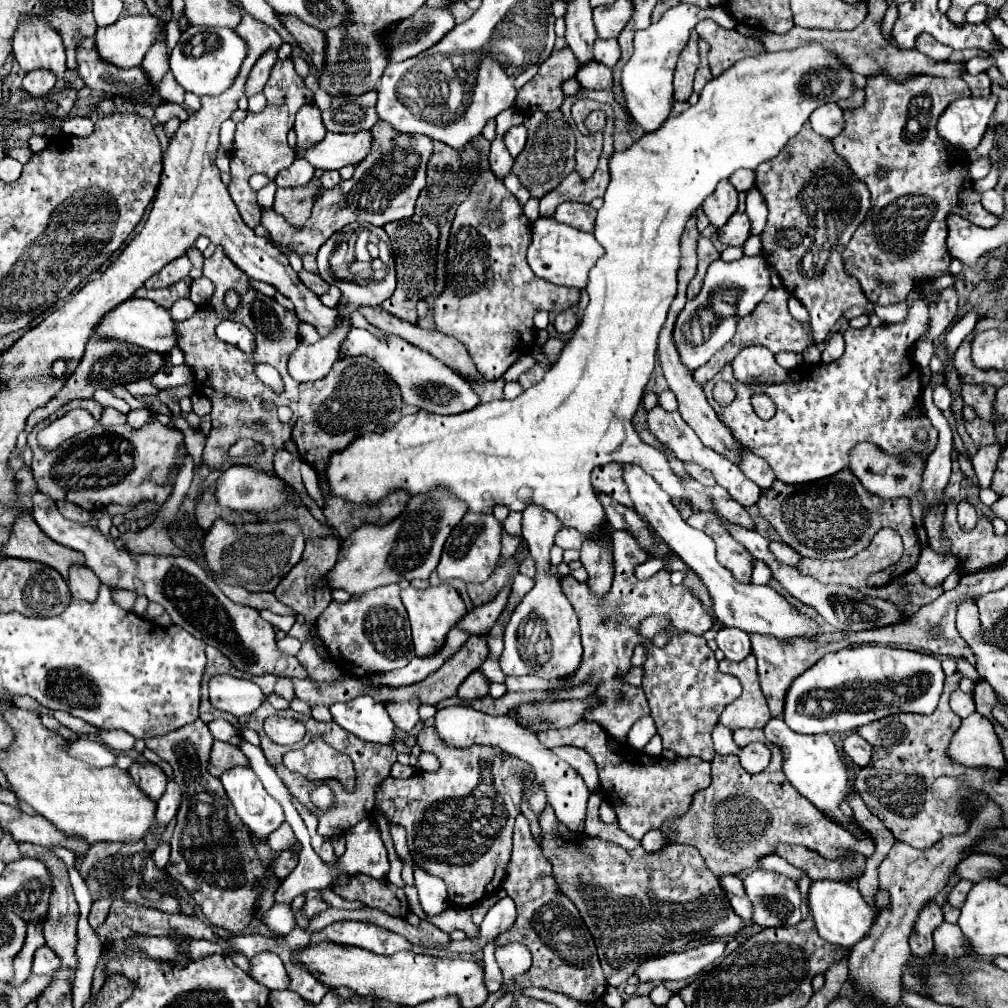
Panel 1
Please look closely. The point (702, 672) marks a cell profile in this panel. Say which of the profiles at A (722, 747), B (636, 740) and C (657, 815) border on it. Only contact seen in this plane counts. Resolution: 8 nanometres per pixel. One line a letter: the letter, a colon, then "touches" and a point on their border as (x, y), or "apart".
A: touches (712, 739)
B: touches (654, 724)
C: touches (694, 756)

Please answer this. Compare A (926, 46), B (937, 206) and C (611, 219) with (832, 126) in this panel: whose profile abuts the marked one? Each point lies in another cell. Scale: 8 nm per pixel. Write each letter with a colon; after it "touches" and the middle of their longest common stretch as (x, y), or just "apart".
A: apart
B: touches (843, 125)
C: touches (820, 106)

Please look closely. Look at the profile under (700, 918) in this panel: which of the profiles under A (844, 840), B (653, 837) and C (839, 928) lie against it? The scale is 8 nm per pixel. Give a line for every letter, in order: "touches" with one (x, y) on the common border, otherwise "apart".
A: touches (699, 854)
B: touches (651, 851)
C: apart

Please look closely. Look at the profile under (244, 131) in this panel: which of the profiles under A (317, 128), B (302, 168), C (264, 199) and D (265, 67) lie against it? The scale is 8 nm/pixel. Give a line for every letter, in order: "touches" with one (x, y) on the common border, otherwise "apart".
A: touches (298, 110)
B: touches (285, 168)
C: touches (257, 202)
D: touches (269, 75)

